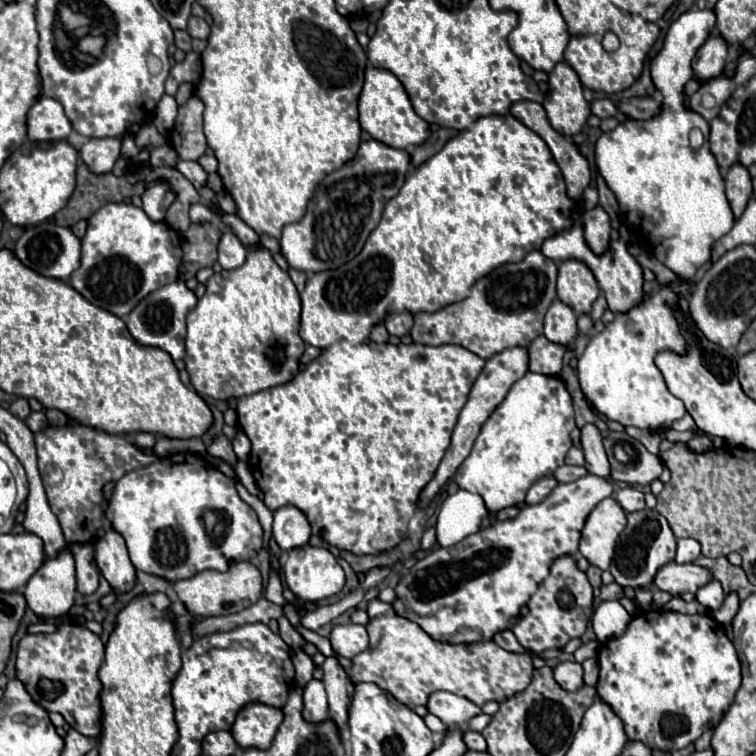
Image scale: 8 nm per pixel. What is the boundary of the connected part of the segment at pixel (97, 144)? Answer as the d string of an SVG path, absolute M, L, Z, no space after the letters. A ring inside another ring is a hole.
M103 137L103 139L89 139L81 149L83 161L89 165L93 173L109 173L113 163L121 155L121 137Z

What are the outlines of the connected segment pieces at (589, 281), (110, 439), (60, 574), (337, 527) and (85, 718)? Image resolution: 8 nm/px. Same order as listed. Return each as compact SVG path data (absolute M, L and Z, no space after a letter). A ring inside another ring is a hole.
M575 259L563 261L559 265L557 297L561 303L569 305L577 315L589 313L593 301L599 297L599 285L589 267Z
M67 423L65 427L47 427L39 433L35 433L35 445L37 445L37 457L39 457L39 469L49 472L43 472L42 478L49 499L51 511L57 515L63 535L67 543L89 543L97 531L101 529L101 517L103 517L103 487L107 483L115 483L121 479L125 473L149 465L149 457L143 455L137 447L133 447L123 435L109 435L79 423Z
M63 549L59 557L47 559L45 565L29 579L25 587L27 607L45 619L55 619L75 603L75 559L69 549Z
M373 341L355 345L355 347L347 347L347 349L343 349L341 345L331 345L331 347L323 349L323 353L315 361L311 361L303 371L299 371L293 381L289 381L281 387L271 387L271 389L243 397L239 401L239 409L237 409L239 425L241 425L243 433L251 439L251 445L253 445L249 469L251 469L259 489L263 491L265 505L271 511L275 511L283 505L295 505L297 509L301 509L307 515L307 519L313 527L313 535L321 535L327 543L331 543L339 549L347 549L355 555L379 553L379 551L395 547L407 535L407 523L417 513L419 493L433 479L433 473L435 473L439 461L449 447L451 433L457 423L459 411L463 409L467 395L471 391L471 385L477 379L477 375L481 373L483 365L485 365L485 361L481 357L477 357L475 353L471 353L459 345L439 345L439 347L427 347L427 345L419 345L419 343L377 345Z
M61 625L55 633L25 635L17 649L17 679L25 683L27 691L35 691L41 679L61 683L61 693L51 703L49 711L57 711L65 721L87 737L99 737L101 733L101 681L97 669L105 657L103 641L81 625Z

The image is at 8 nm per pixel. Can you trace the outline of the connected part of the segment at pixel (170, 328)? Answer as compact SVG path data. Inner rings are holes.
M173 281L157 293L149 293L145 301L137 303L137 309L127 315L127 327L133 335L133 339L141 345L151 345L167 351L173 359L183 359L185 357L185 317L187 313L195 307L197 297L183 281Z

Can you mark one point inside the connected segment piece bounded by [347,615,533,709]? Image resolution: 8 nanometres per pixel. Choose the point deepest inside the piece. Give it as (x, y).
(401, 658)

